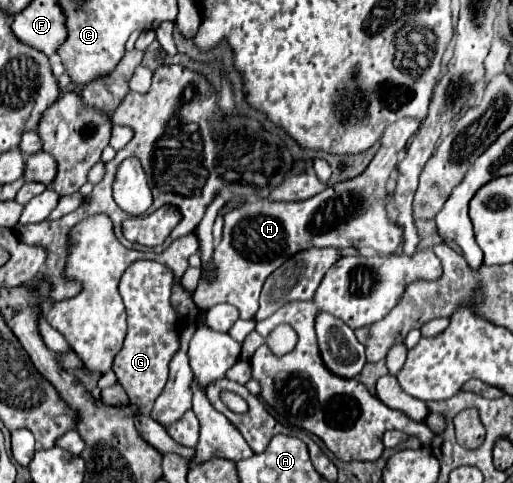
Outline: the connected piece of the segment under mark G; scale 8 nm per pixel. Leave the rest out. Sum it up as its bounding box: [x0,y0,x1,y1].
[113,260,181,414]

